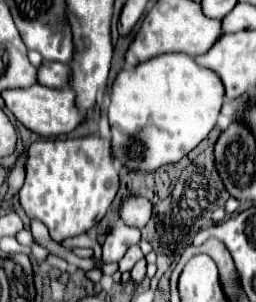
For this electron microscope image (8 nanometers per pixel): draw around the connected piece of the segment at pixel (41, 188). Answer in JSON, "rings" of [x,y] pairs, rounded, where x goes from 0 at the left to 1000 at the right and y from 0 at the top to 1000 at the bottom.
{"rings":[[[387,447],[328,457],[141,464],[109,490],[102,596],[78,623],[78,675],[117,722],[164,728],[203,795],[328,775],[391,735],[469,623],[430,464]]]}

